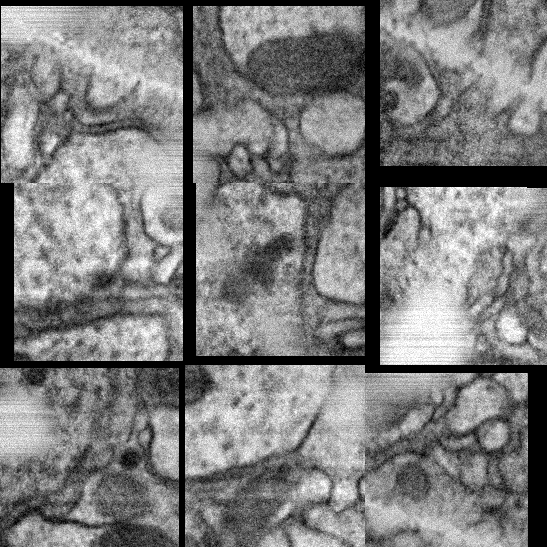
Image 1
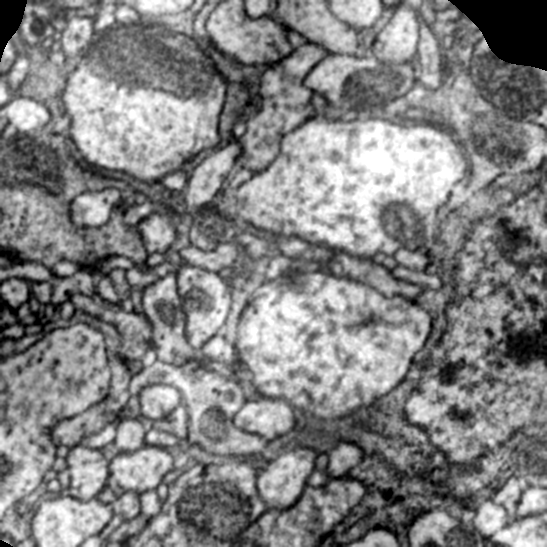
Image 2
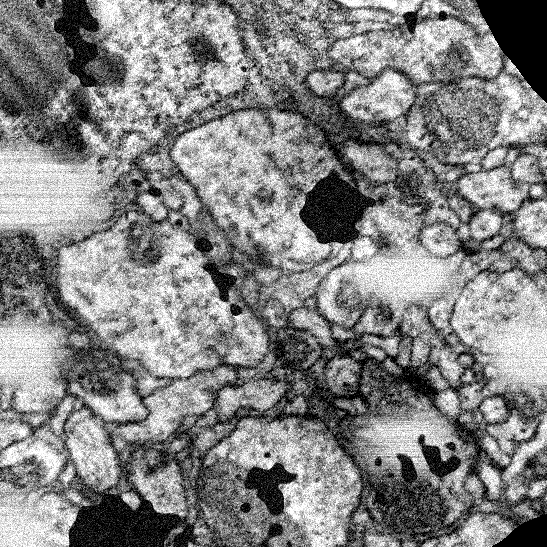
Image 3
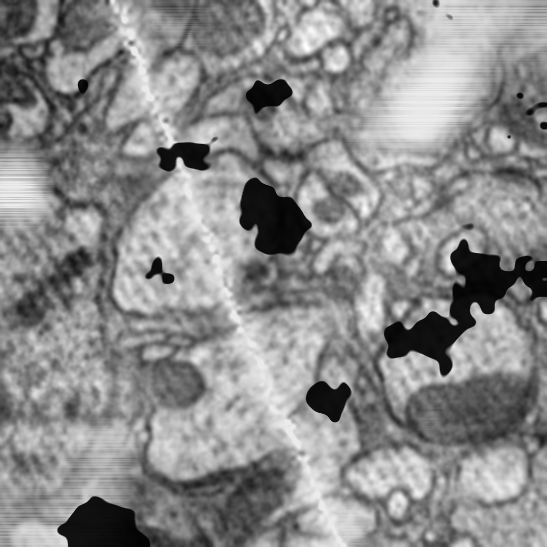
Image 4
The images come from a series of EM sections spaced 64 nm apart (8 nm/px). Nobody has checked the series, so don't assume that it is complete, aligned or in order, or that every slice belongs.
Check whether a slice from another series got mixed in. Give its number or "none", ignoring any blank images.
none

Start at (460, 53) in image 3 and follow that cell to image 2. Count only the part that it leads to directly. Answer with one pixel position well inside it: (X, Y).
(278, 545)

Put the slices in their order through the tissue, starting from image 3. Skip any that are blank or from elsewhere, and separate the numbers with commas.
3, 2, 4, 1

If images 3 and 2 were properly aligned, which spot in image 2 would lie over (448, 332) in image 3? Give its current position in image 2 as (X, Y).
(97, 327)

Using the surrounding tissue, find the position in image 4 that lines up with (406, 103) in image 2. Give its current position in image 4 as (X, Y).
(226, 492)

